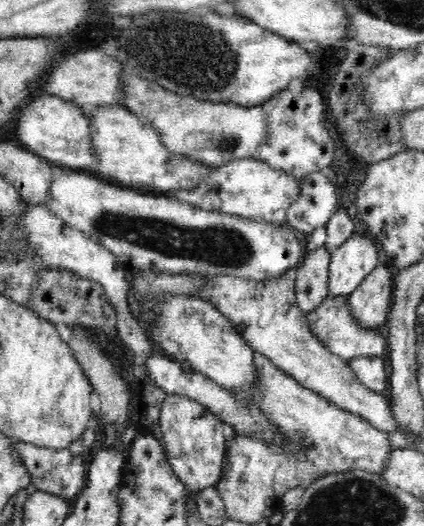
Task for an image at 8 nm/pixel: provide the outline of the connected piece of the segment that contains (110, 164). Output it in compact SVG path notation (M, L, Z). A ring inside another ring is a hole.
M117 103L95 106L87 119L87 139L94 156L90 173L105 183L132 189L144 194L160 195L162 191L190 188L197 184L210 169L167 153L154 130Z

